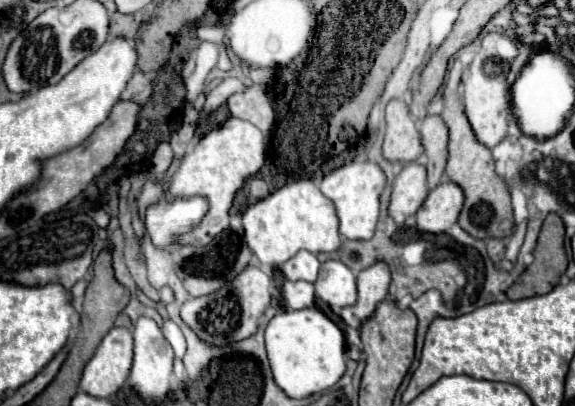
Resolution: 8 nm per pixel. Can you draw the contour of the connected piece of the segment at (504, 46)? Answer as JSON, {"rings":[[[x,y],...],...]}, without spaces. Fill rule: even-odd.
{"rings":[[[488,33],[482,39],[482,47],[476,53],[474,61],[468,67],[468,73],[462,77],[462,103],[464,113],[472,125],[476,139],[486,145],[488,149],[496,147],[508,131],[508,111],[510,111],[510,97],[506,75],[510,71],[510,59],[516,57],[516,43],[500,33]]]}

